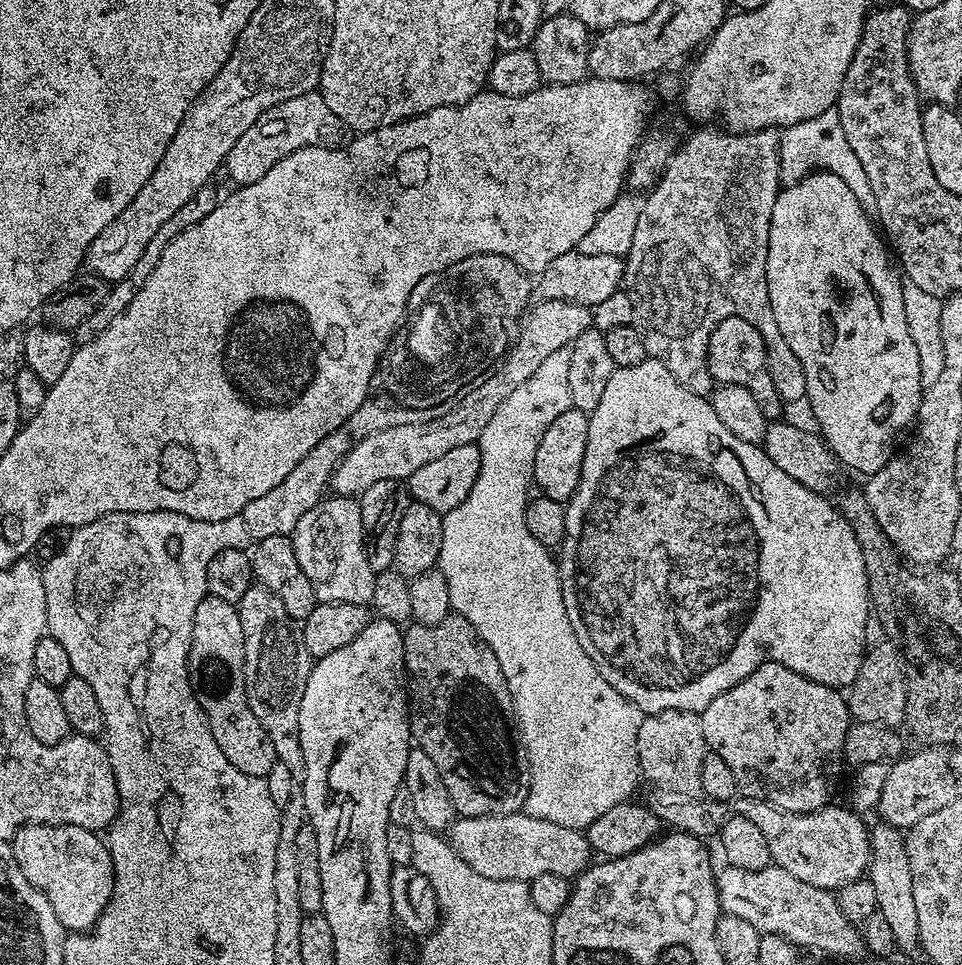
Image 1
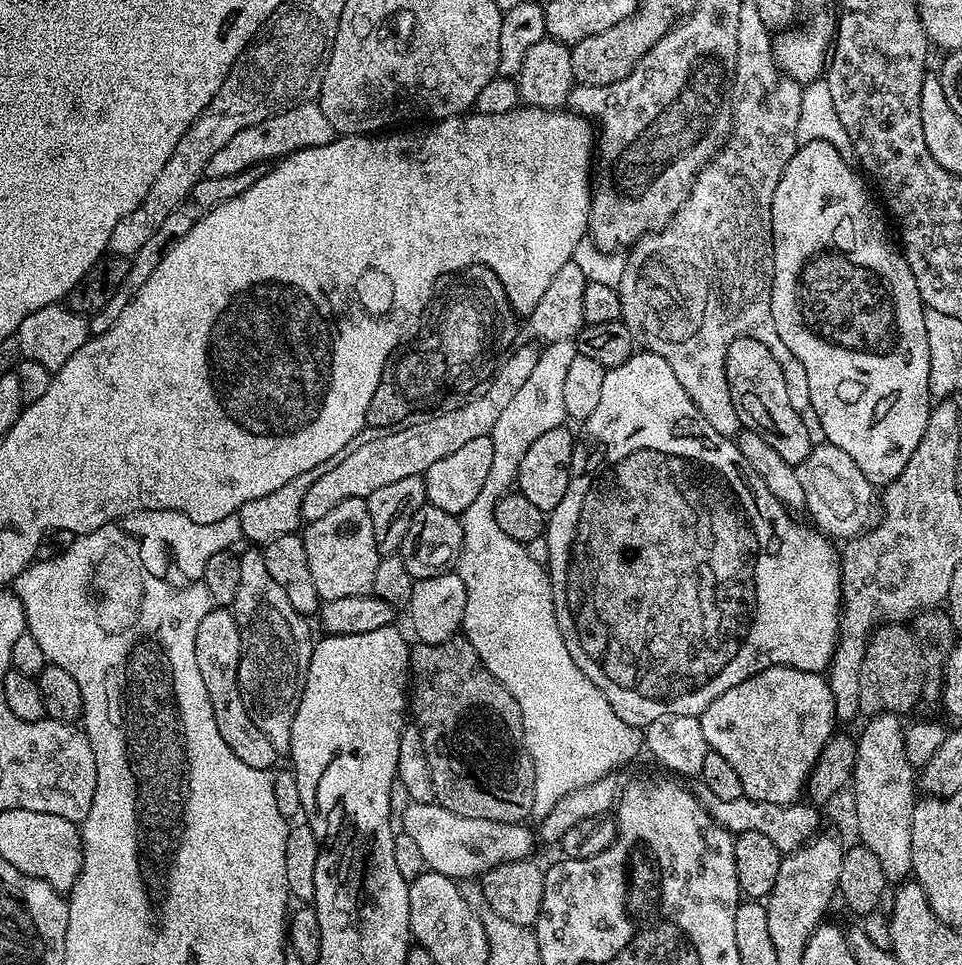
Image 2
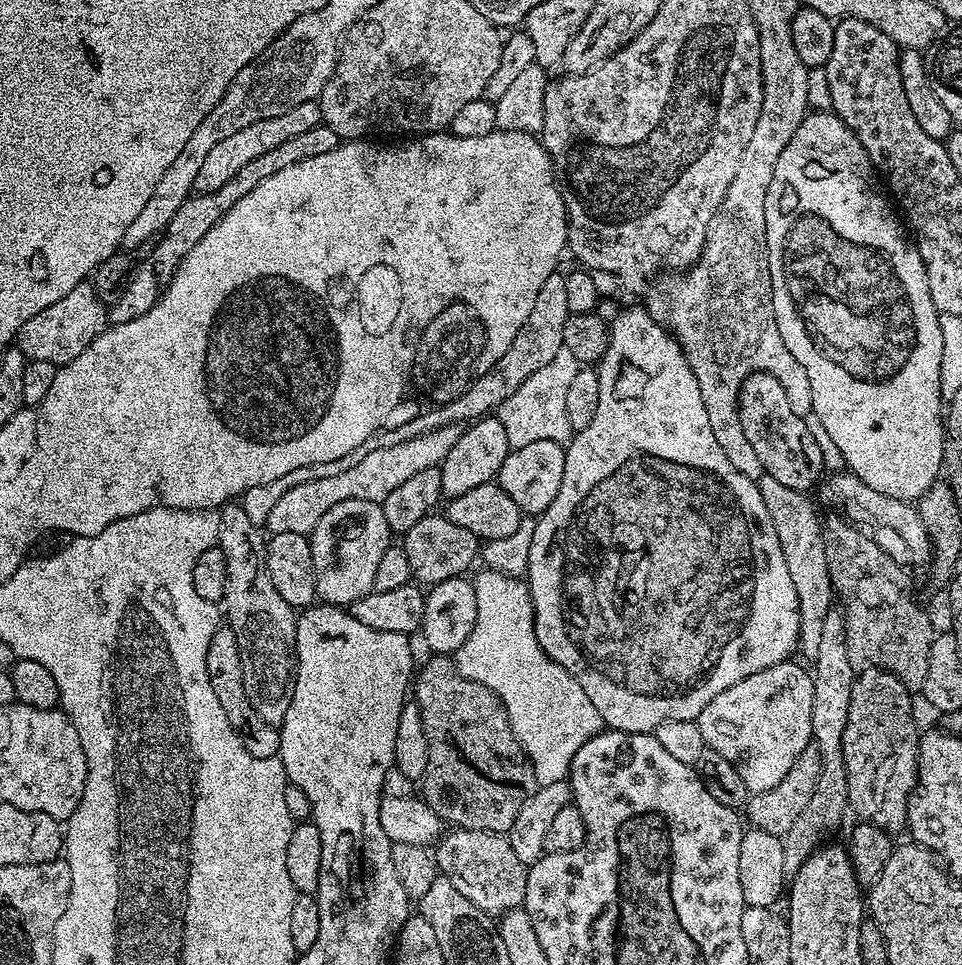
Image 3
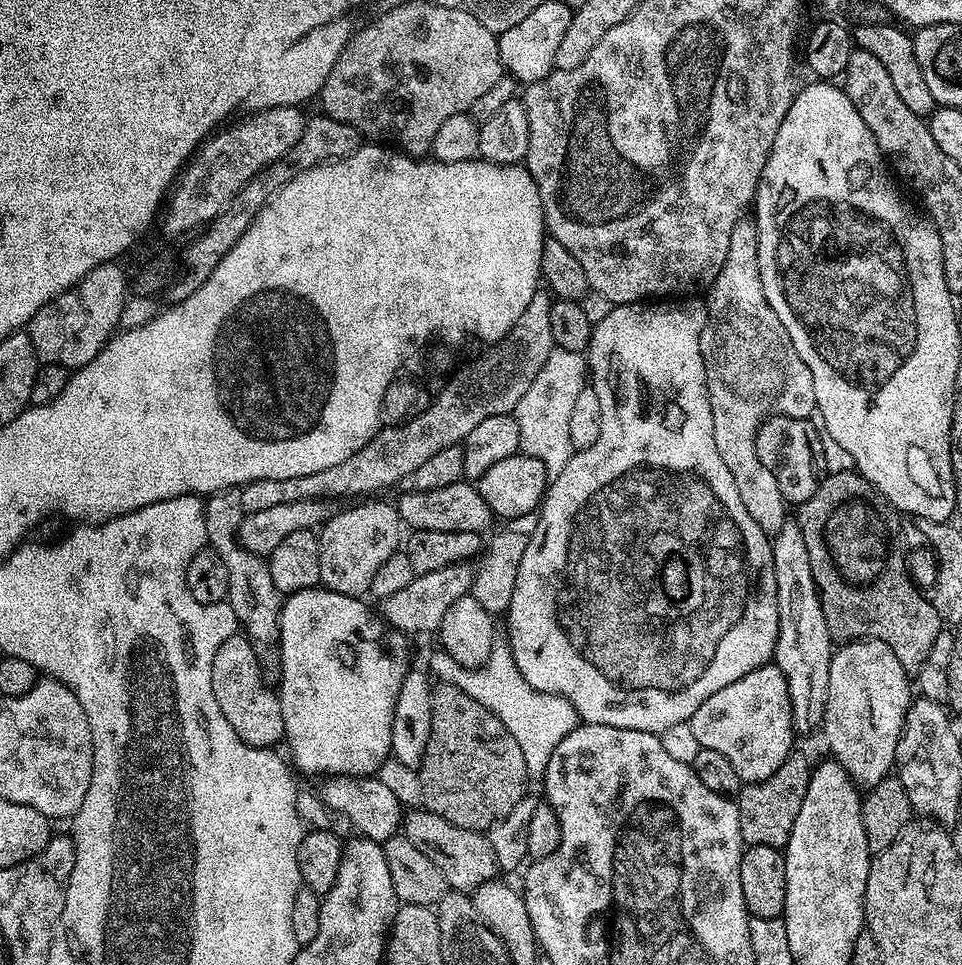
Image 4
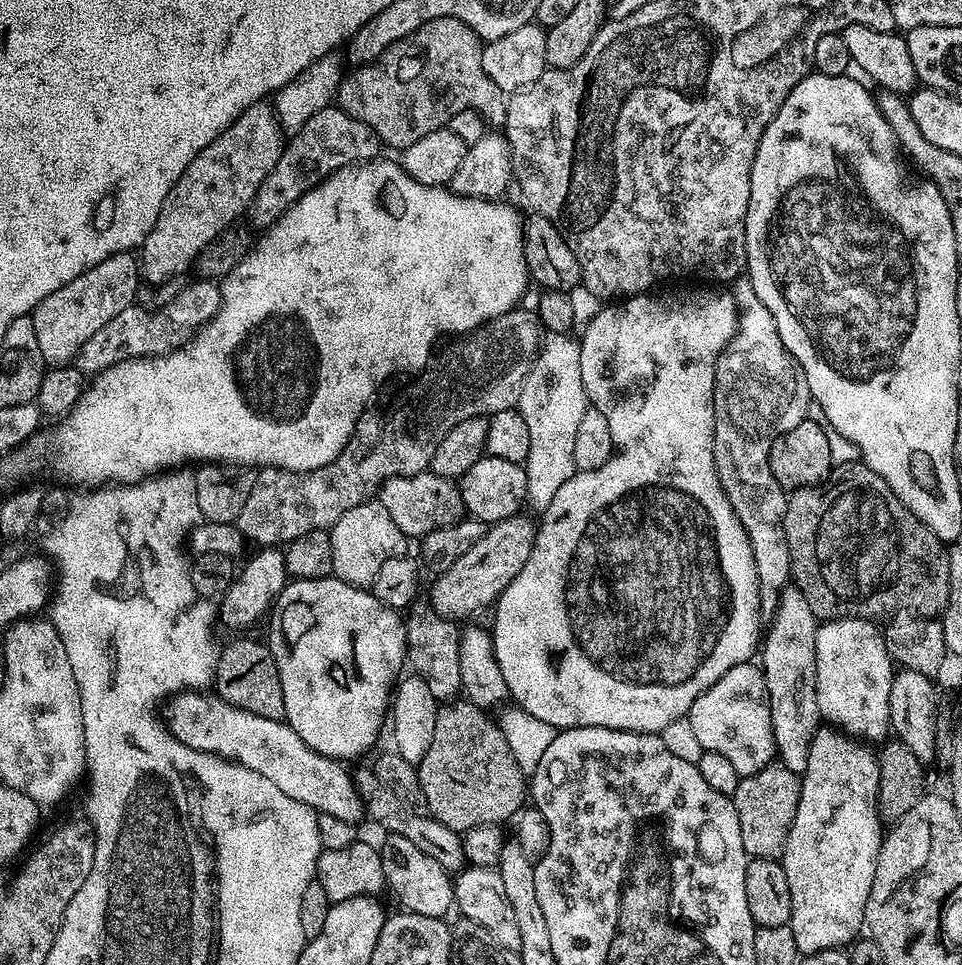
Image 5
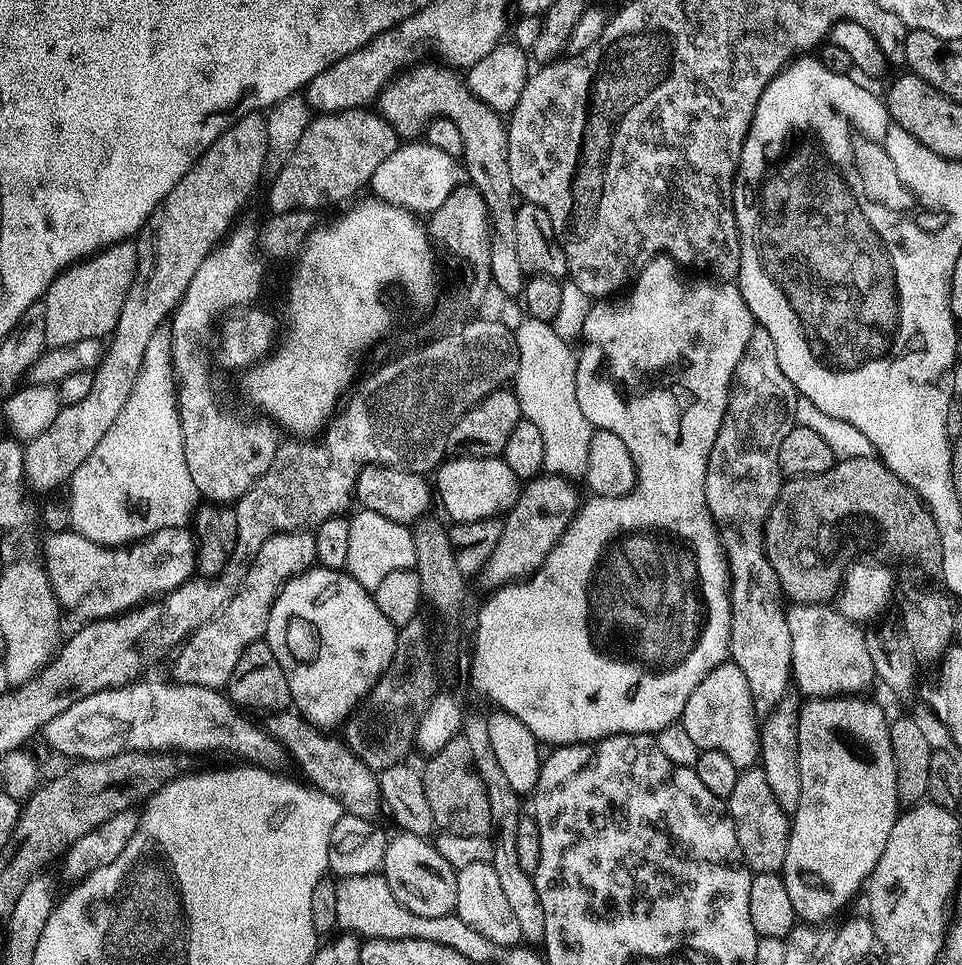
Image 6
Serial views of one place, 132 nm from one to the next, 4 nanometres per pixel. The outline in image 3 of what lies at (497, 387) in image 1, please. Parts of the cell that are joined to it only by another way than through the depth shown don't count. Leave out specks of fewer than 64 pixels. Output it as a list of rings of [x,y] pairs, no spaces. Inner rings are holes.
[[[459,423],[432,426],[419,434],[401,438],[397,444],[385,443],[381,448],[370,449],[351,464],[333,470],[322,478],[314,478],[310,482],[298,482],[270,510],[266,528],[271,534],[302,534],[308,536],[318,526],[318,518],[330,510],[330,506],[338,506],[338,502],[347,500],[375,500],[383,502],[390,490],[402,486],[418,470],[430,470],[439,466],[446,458],[450,446],[458,442],[462,428]],[[434,427],[434,428],[432,428]],[[432,428],[432,429],[431,429]],[[424,432],[424,433],[423,433]],[[420,435],[421,436],[416,436]],[[409,439],[409,440],[408,440]]]

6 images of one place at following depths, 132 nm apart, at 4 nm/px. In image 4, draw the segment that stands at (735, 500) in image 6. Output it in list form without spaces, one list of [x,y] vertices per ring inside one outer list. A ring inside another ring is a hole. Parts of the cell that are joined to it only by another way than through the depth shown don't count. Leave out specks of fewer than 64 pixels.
[[[751,219],[739,220],[734,226],[734,234],[730,234],[730,250],[726,250],[726,262],[722,262],[718,278],[707,289],[706,303],[708,322],[700,335],[700,349],[706,366],[706,386],[714,418],[714,446],[718,446],[718,454],[722,454],[726,470],[730,470],[730,475],[734,478],[734,486],[738,486],[738,494],[746,505],[746,510],[750,510],[750,518],[754,518],[754,522],[758,522],[764,532],[775,534],[784,525],[786,501],[782,490],[778,490],[778,478],[774,478],[774,474],[770,474],[770,470],[766,470],[766,466],[762,466],[758,458],[756,432],[770,416],[808,420],[816,412],[816,399],[814,378],[806,362],[802,362],[782,322],[778,322],[778,314],[774,314],[774,310],[770,310],[770,302],[766,302],[758,270],[756,225]]]

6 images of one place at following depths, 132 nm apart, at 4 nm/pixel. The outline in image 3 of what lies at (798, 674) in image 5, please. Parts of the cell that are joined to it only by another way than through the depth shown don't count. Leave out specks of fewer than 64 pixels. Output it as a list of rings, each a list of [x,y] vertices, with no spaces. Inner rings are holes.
[[[767,474],[761,475],[758,483],[762,502],[766,502],[766,514],[770,514],[770,522],[774,522],[774,534],[778,534],[778,546],[782,546],[782,554],[786,558],[786,570],[790,574],[790,582],[794,582],[794,590],[798,594],[800,611],[798,648],[801,653],[804,651],[808,658],[812,658],[815,657],[818,642],[822,638],[822,622],[829,610],[834,607],[832,579],[828,573],[824,549],[822,516],[816,513],[817,505],[815,503],[812,505],[805,493],[790,490],[790,486],[782,486],[782,482]]]

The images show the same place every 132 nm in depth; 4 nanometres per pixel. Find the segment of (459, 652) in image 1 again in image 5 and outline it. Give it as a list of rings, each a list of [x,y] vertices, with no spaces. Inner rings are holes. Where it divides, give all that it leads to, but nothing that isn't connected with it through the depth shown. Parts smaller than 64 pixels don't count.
[[[456,698],[441,704],[444,705],[434,712],[434,738],[416,770],[422,794],[426,794],[427,815],[461,834],[483,824],[503,825],[504,820],[511,821],[525,807],[526,777],[510,750],[510,742],[506,742],[506,734],[502,734],[499,723],[493,717],[491,720],[485,709],[467,699]]]

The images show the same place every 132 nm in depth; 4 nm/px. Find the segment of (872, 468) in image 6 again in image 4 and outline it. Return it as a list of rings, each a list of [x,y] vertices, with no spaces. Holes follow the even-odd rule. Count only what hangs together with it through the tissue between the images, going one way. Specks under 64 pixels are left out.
[[[853,470],[825,475],[812,497],[805,504],[799,505],[798,512],[802,538],[806,538],[806,550],[810,554],[810,570],[814,570],[822,614],[833,641],[881,640],[890,646],[890,650],[894,650],[898,662],[902,662],[908,673],[919,673],[942,629],[942,619],[932,605],[932,600],[925,599],[916,589],[915,582],[908,577],[904,548],[892,529],[897,519],[892,505],[870,482],[866,482],[864,476]]]

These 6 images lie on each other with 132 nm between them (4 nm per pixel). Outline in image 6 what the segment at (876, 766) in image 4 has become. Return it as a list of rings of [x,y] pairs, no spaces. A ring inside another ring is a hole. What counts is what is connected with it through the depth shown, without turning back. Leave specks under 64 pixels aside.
[[[792,604],[787,609],[794,684],[808,698],[856,696],[874,684],[876,671],[866,650],[866,632],[828,604]]]

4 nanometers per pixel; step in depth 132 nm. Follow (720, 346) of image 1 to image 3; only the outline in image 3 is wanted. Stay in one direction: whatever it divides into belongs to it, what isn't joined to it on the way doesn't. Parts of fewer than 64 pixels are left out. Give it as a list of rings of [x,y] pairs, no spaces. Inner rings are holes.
[[[752,372],[745,378],[740,387],[738,419],[744,440],[754,446],[756,460],[768,476],[782,482],[782,486],[790,486],[790,490],[805,494],[817,487],[820,472],[825,471],[822,450],[818,450],[818,442],[806,430],[804,416],[790,410],[790,398],[786,398],[786,390],[782,390],[778,378],[768,372]]]

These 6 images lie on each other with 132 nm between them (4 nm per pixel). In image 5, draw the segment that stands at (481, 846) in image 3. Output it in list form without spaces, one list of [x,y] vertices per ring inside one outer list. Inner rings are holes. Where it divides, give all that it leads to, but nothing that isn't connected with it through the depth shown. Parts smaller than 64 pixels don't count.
[[[371,767],[355,769],[354,779],[356,787],[360,790],[360,796],[364,799],[369,821],[372,819],[374,823],[381,824],[385,828],[383,830],[385,833],[414,842],[414,846],[418,846],[422,854],[430,854],[430,858],[434,858],[434,862],[438,862],[438,866],[442,866],[449,874],[459,873],[465,867],[464,841],[461,833],[442,826],[442,822],[438,822],[434,817],[399,800],[391,790],[386,790],[386,786],[382,786],[382,782],[378,782]]]

